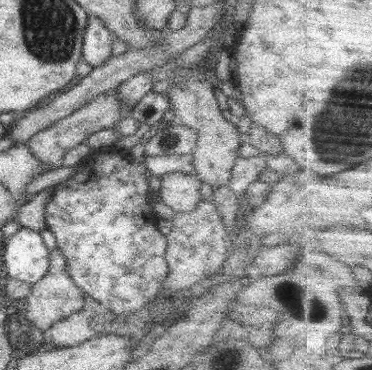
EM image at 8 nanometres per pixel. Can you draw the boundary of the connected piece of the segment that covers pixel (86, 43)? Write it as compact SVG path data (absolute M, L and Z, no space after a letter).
M88 16L88 25L84 30L82 55L92 67L98 67L112 57L114 35L96 16Z

